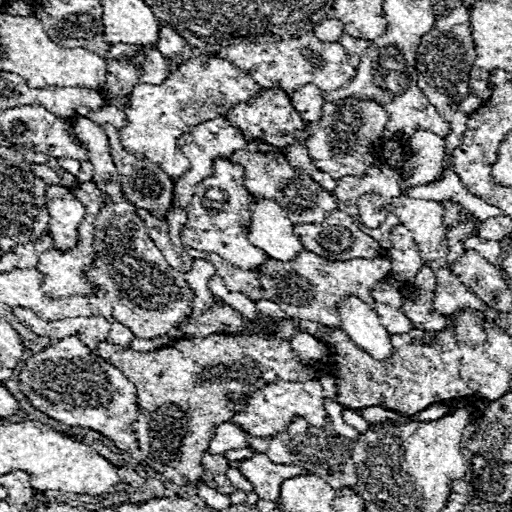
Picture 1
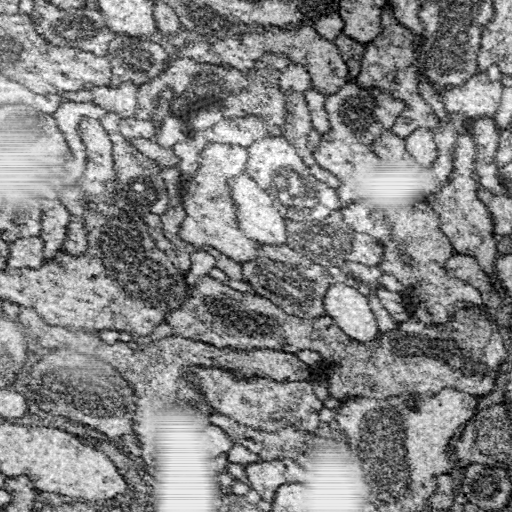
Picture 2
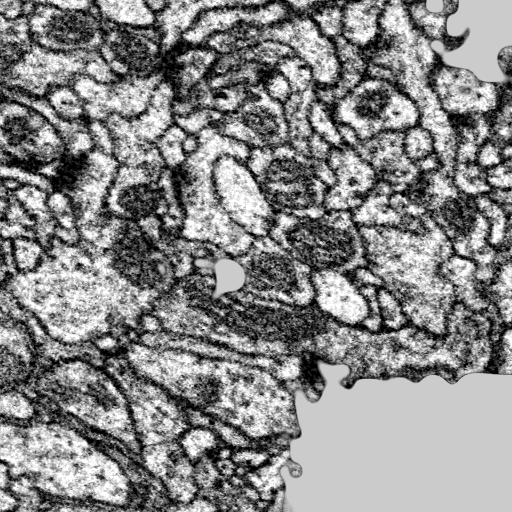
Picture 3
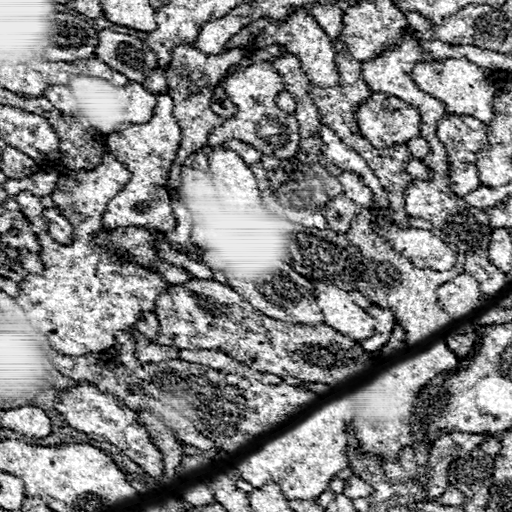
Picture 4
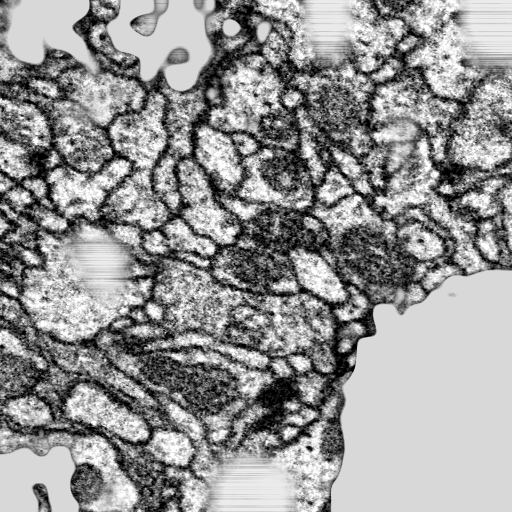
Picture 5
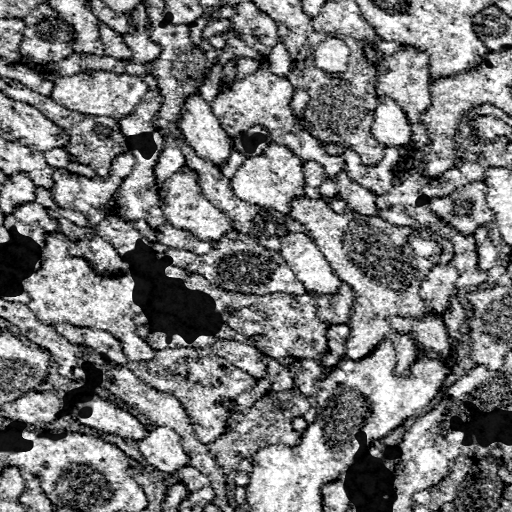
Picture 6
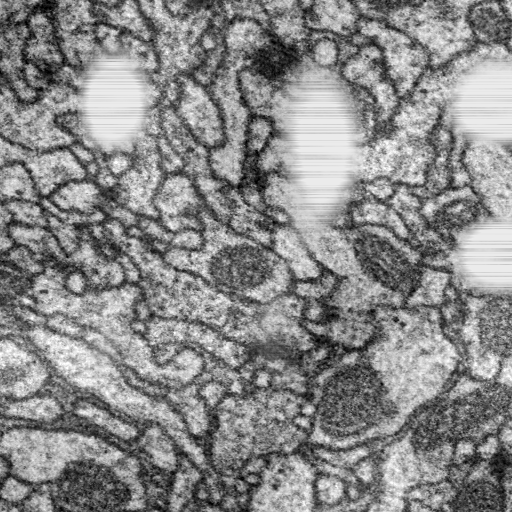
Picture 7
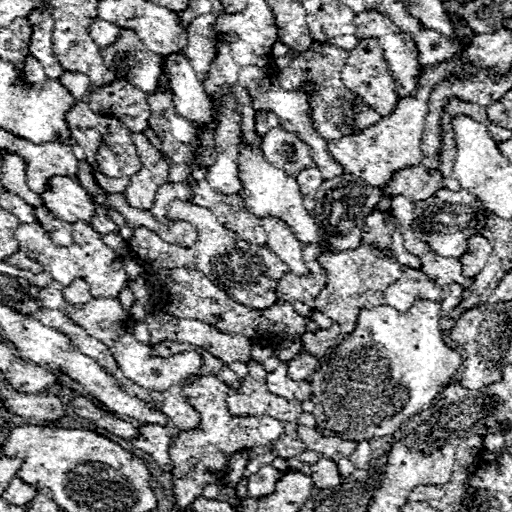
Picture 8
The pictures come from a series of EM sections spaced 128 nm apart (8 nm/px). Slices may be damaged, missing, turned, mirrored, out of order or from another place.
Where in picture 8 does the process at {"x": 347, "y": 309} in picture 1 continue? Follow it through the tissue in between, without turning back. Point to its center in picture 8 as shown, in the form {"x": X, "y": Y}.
{"x": 282, "y": 241}

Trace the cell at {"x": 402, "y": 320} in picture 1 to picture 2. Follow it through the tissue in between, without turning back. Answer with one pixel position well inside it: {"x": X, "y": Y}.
{"x": 386, "y": 323}

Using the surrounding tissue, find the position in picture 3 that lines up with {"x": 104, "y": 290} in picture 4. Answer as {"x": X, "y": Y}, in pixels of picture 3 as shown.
{"x": 100, "y": 283}

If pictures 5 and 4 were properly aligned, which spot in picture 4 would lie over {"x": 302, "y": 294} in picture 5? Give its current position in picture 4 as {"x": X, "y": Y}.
{"x": 317, "y": 318}

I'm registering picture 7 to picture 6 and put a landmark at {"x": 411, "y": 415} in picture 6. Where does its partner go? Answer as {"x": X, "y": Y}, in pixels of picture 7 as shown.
{"x": 411, "y": 415}

